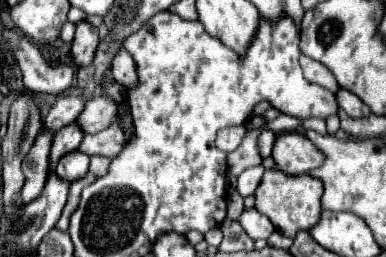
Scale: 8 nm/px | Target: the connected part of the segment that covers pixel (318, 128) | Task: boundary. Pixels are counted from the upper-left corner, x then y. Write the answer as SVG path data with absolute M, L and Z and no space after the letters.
M320 118L304 119L303 124L302 124L302 128L305 131L312 129L320 134L323 134L323 135L328 134L328 132L326 130L325 120L322 120Z

